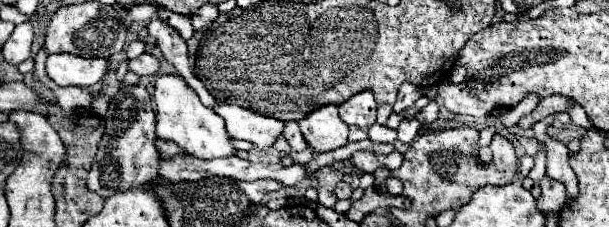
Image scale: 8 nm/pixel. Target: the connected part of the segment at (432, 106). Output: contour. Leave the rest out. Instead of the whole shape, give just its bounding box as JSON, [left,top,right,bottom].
[415,102,439,124]

